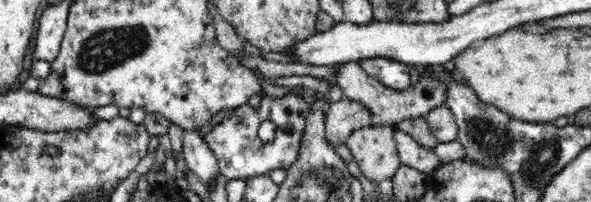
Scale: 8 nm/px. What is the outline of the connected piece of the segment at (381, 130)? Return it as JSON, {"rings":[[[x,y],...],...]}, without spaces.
{"rings":[[[372,125],[353,131],[345,141],[361,172],[370,180],[391,179],[402,165],[394,141],[394,125]]]}

